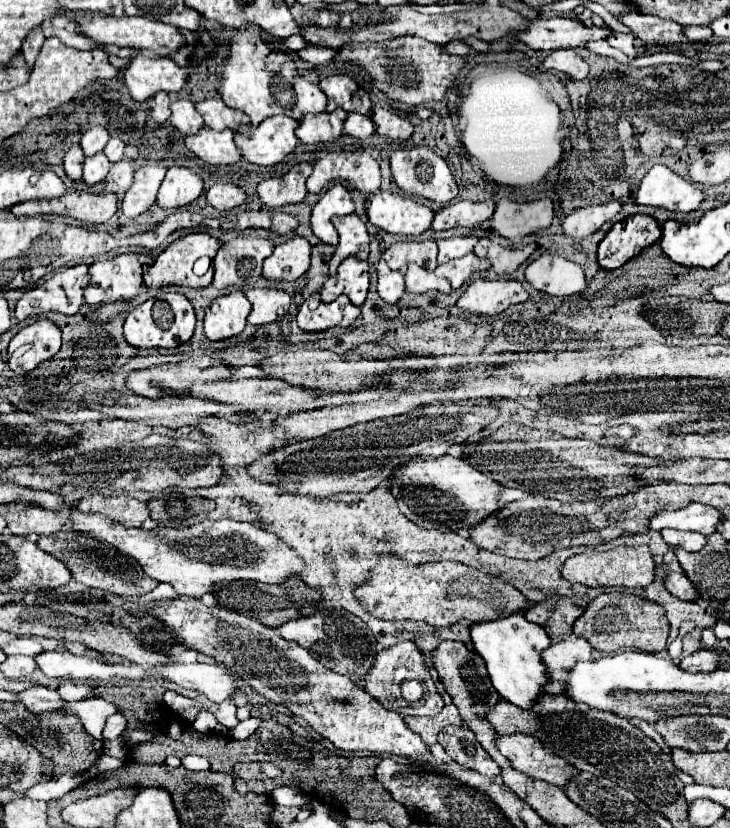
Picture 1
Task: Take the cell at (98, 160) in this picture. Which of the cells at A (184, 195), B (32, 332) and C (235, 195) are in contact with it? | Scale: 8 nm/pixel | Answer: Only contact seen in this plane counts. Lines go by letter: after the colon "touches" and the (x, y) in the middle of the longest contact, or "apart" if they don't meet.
A: apart
B: apart
C: apart

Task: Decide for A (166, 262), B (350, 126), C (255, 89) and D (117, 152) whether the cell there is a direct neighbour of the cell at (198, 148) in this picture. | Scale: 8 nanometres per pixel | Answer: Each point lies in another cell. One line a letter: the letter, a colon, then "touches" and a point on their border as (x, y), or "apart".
A: apart
B: apart
C: apart
D: apart

